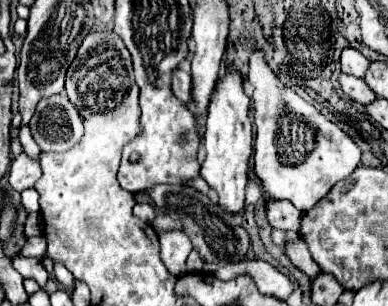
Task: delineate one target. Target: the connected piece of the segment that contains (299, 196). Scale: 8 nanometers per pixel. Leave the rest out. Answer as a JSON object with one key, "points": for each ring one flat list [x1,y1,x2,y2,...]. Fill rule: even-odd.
{"points":[[255,52,249,58,249,84,253,86,253,106,255,106,255,152,253,152,253,170,261,180,263,190,275,200,289,200,301,212,311,210,337,180,347,178,361,160,359,146,333,122,329,122,321,112,317,112,311,104,307,104,301,96,289,90,265,64,263,52]]}

